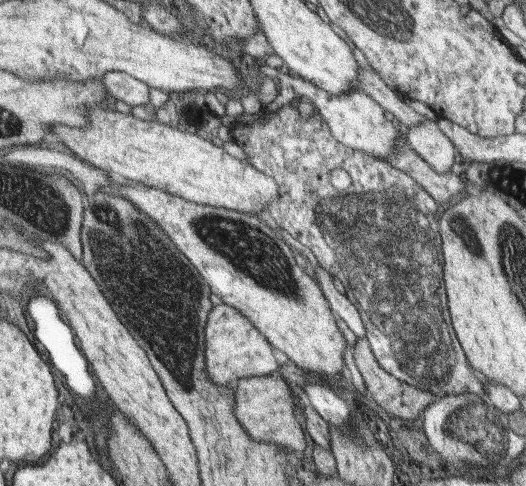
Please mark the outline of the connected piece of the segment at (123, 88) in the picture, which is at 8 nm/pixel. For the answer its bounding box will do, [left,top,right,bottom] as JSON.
[101,72,150,107]

